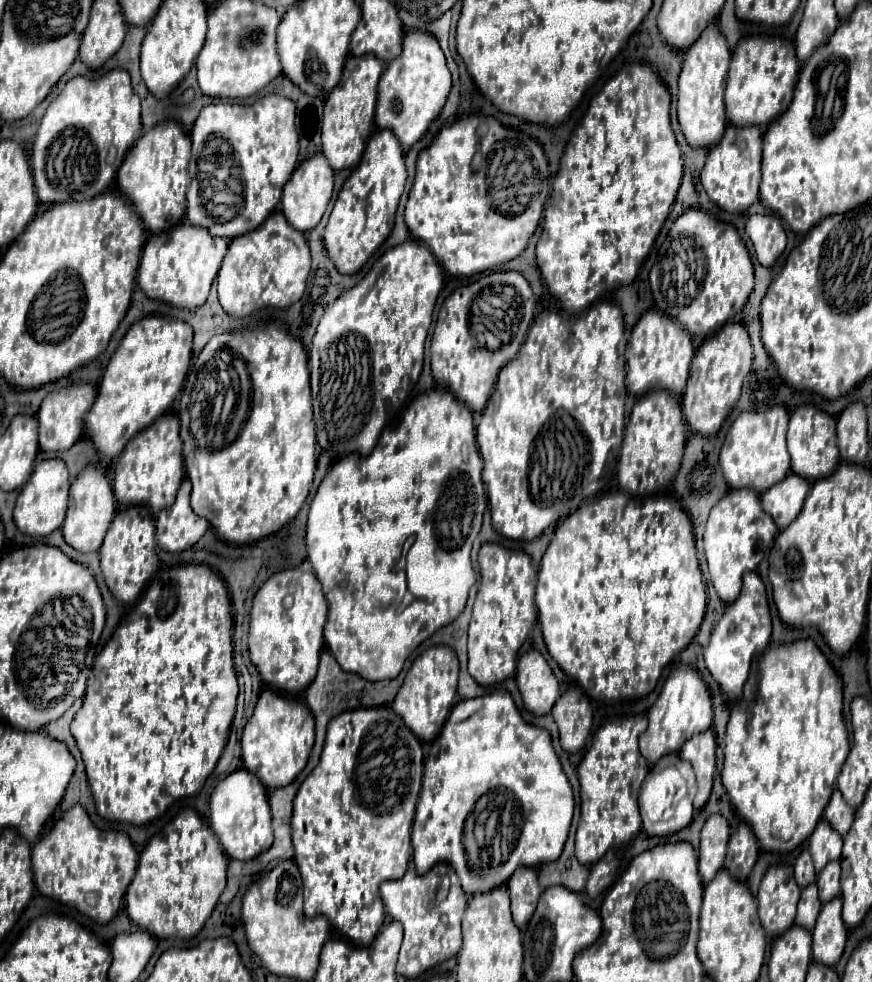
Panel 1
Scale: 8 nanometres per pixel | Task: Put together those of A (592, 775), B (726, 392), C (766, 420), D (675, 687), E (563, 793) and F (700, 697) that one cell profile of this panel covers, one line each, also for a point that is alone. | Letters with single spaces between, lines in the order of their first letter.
A
B
C
D F
E

